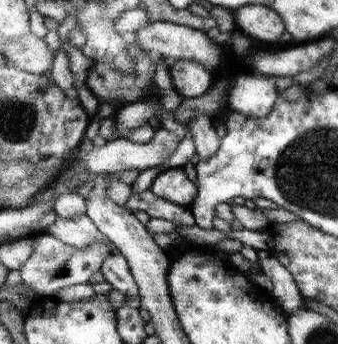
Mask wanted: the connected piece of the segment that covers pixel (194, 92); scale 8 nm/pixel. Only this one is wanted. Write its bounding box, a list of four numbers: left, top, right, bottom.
[169,59,214,98]

